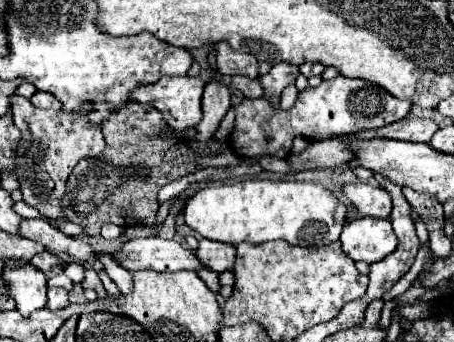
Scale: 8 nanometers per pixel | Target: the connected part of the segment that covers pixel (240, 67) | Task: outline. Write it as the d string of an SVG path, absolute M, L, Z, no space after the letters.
M215 43L211 49L217 53L217 69L221 75L245 75L245 77L259 77L259 63L249 53L233 51L227 43Z

